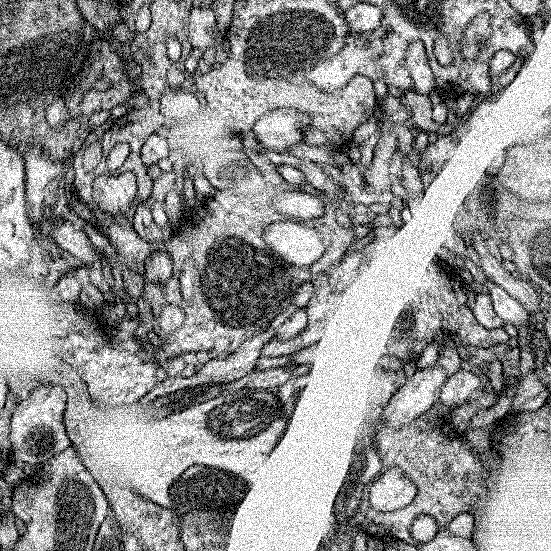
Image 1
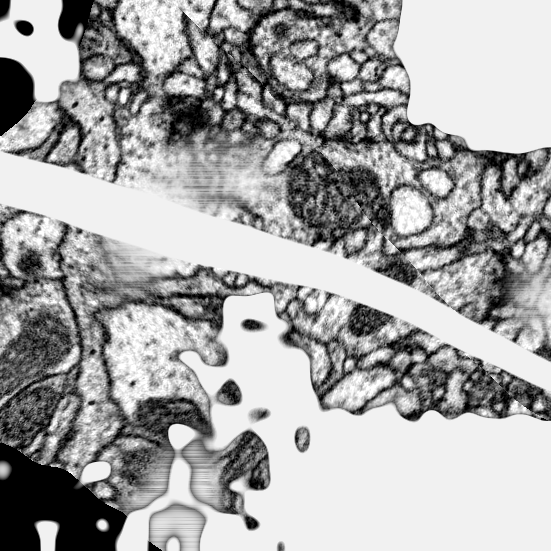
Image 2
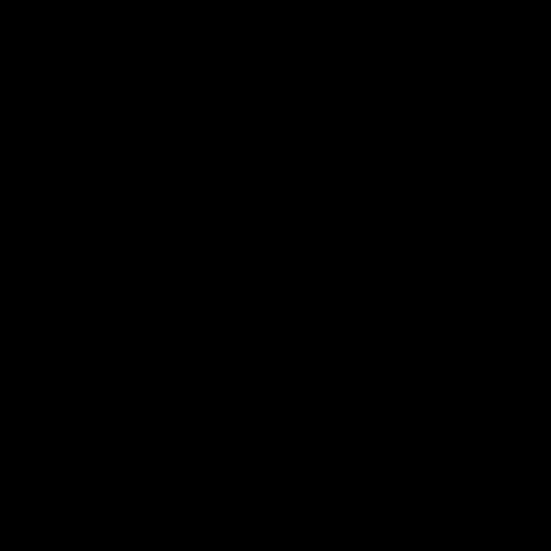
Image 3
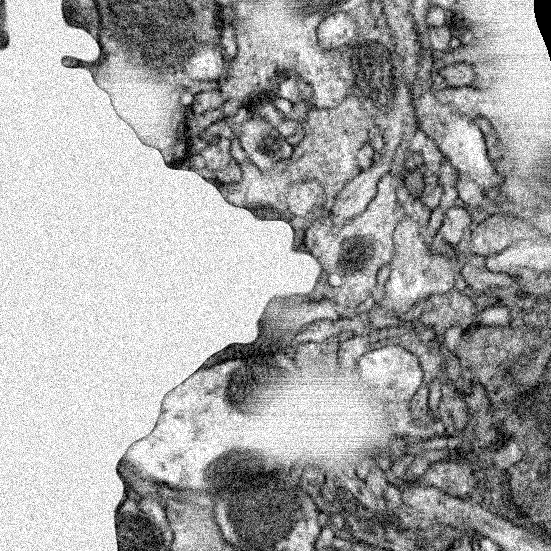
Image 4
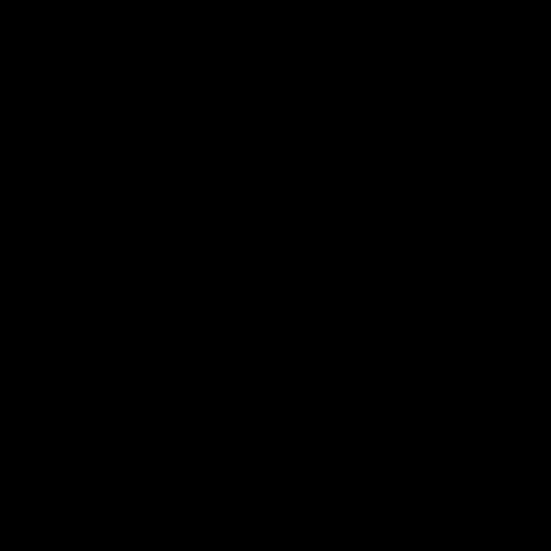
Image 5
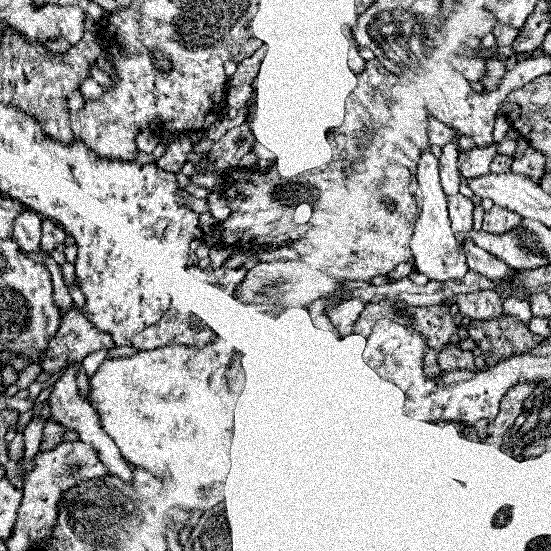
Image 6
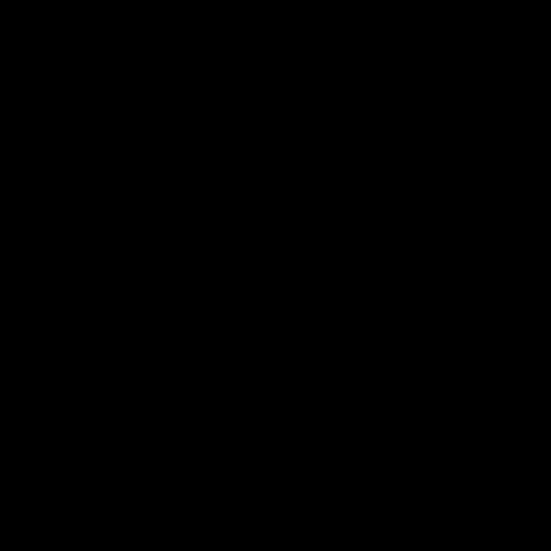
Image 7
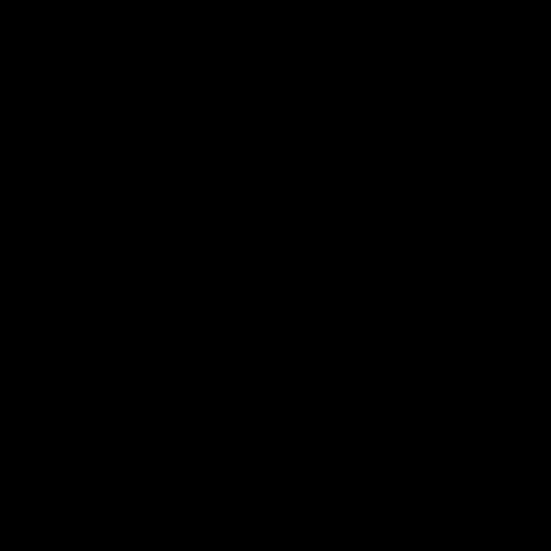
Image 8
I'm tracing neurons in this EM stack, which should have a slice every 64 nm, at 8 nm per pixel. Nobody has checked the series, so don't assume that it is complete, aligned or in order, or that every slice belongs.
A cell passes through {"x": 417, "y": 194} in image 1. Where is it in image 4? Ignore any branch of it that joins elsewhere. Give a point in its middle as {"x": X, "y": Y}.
{"x": 431, "y": 155}

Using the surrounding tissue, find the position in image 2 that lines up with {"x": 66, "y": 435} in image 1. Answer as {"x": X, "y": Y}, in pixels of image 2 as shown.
{"x": 60, "y": 266}

